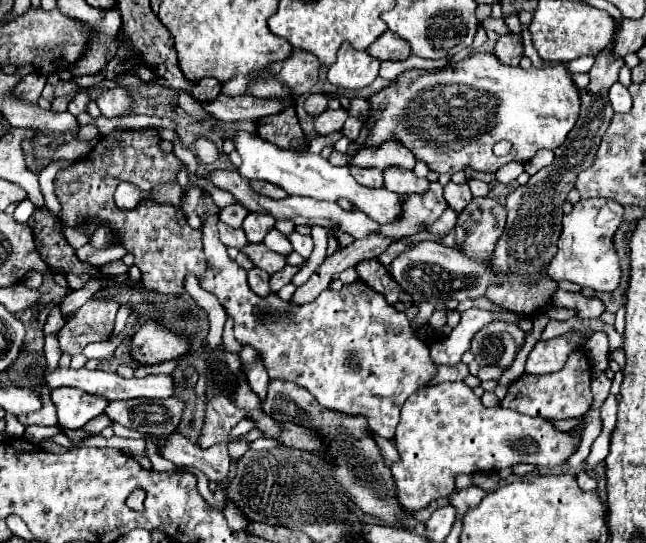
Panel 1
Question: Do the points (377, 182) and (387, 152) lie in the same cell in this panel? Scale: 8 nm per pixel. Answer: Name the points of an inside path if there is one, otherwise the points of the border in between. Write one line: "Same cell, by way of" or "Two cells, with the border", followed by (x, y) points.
Two cells, with the border (349, 165), (362, 166), (365, 168), (373, 167), (378, 168), (382, 171)

